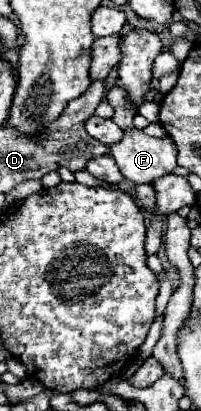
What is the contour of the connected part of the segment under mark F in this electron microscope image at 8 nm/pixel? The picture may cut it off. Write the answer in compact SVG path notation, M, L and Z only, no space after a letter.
M136 127L126 131L118 143L110 145L110 155L120 173L136 185L152 183L176 167L174 141L148 137Z

